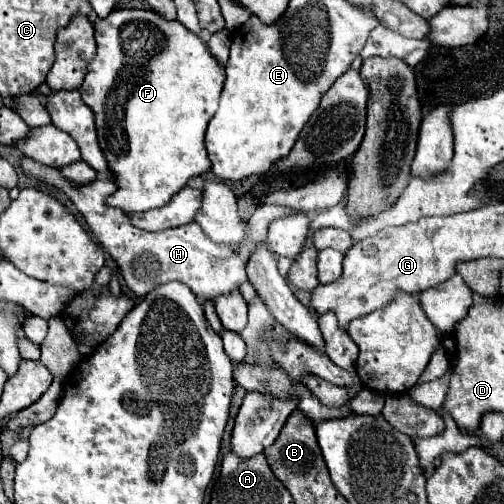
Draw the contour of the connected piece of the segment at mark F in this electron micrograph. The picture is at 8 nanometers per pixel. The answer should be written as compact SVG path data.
M113 10L107 18L97 18L95 40L97 54L89 62L79 92L83 102L95 114L99 146L113 172L111 180L117 184L117 190L105 200L105 204L121 208L127 214L161 208L187 184L189 178L211 168L203 140L207 124L217 110L225 82L225 68L217 64L199 36L189 32L177 20L167 26L165 18L151 10Z

